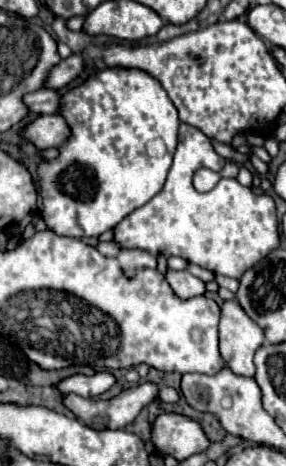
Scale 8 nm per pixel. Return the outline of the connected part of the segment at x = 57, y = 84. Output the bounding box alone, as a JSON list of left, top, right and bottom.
[44,54,84,90]

